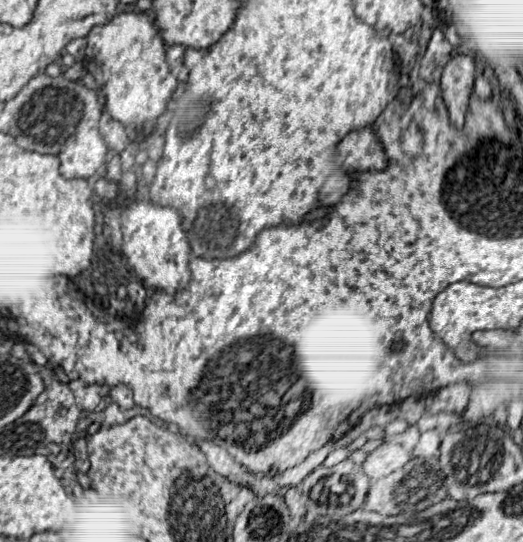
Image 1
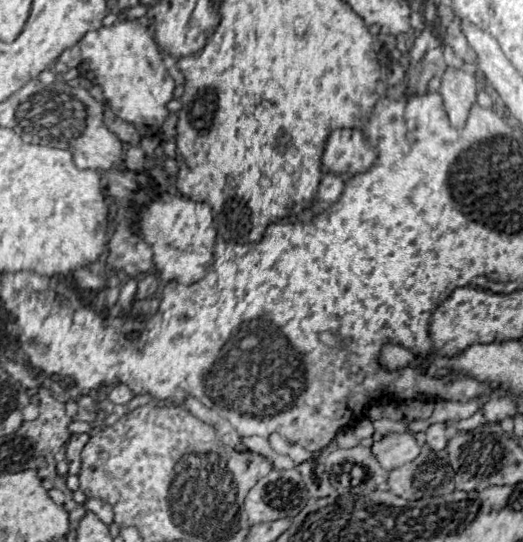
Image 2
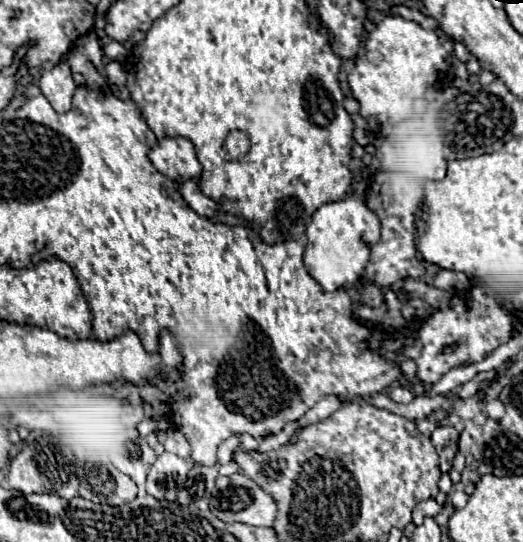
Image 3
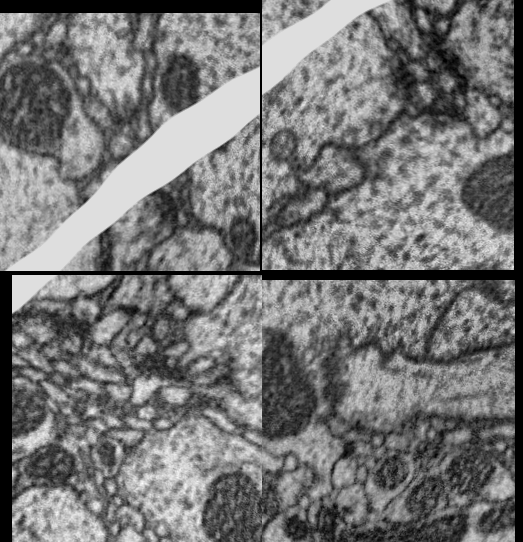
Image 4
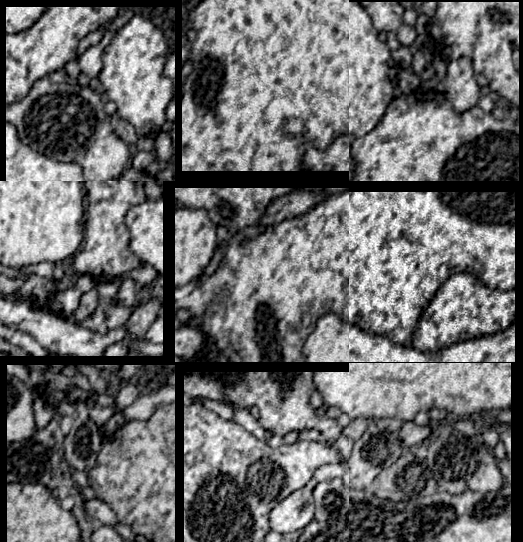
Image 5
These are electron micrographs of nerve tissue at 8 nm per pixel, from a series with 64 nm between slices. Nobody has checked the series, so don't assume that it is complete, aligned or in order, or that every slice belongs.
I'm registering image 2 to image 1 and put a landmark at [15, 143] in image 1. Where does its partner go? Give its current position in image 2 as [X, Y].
[21, 139]

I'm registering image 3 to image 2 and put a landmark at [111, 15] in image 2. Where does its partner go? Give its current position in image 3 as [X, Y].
[419, 14]

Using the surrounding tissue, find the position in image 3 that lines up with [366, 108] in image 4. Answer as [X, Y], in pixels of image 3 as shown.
[160, 102]

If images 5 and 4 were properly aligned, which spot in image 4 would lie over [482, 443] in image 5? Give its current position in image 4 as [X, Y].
[490, 456]

